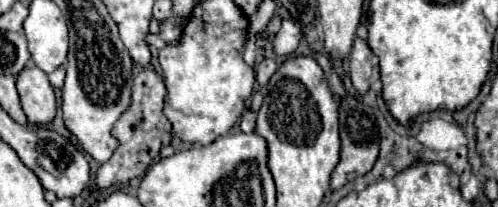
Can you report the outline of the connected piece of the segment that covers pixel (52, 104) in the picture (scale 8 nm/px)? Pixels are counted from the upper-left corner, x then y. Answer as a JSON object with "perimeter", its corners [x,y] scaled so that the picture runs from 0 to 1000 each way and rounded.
{"perimeter":[[[64,300],[32,367],[32,415],[44,493],[44,531],[60,599],[92,609],[112,560],[112,454],[96,396],[96,367]]]}

